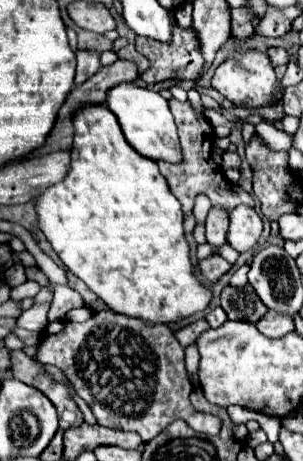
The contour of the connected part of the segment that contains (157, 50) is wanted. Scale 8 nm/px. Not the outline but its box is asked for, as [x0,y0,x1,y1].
[134,22,204,84]

